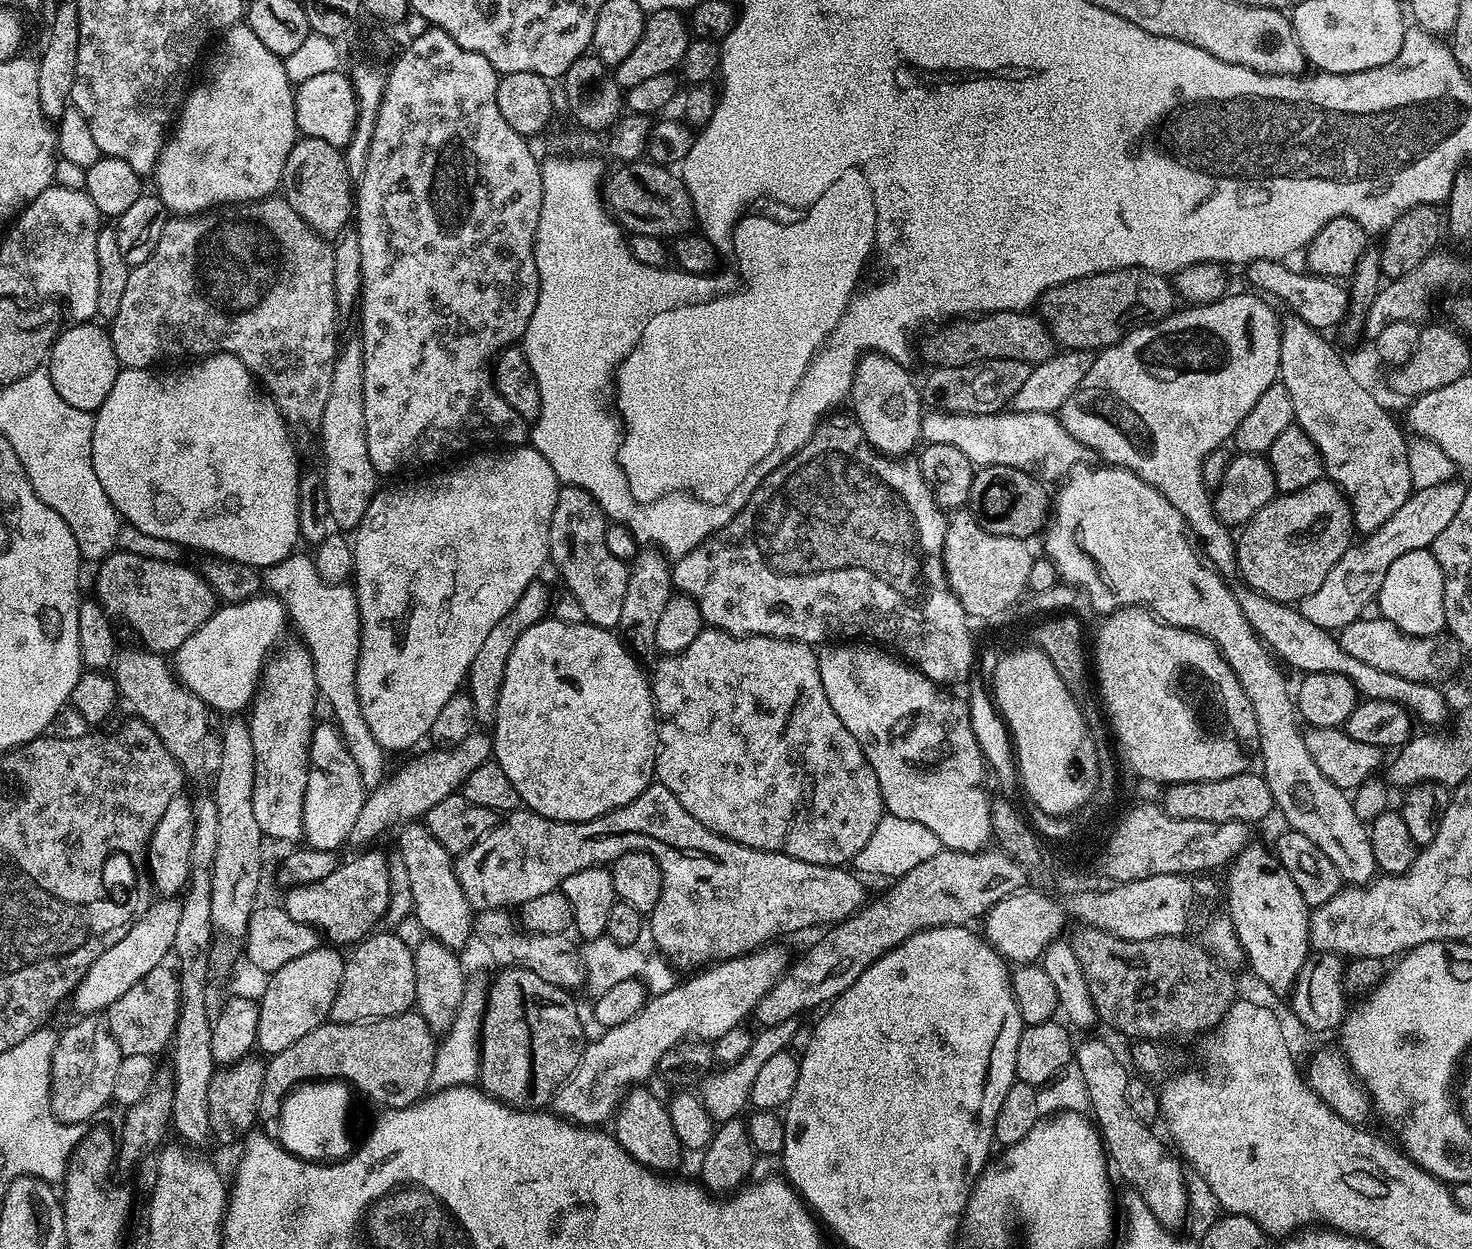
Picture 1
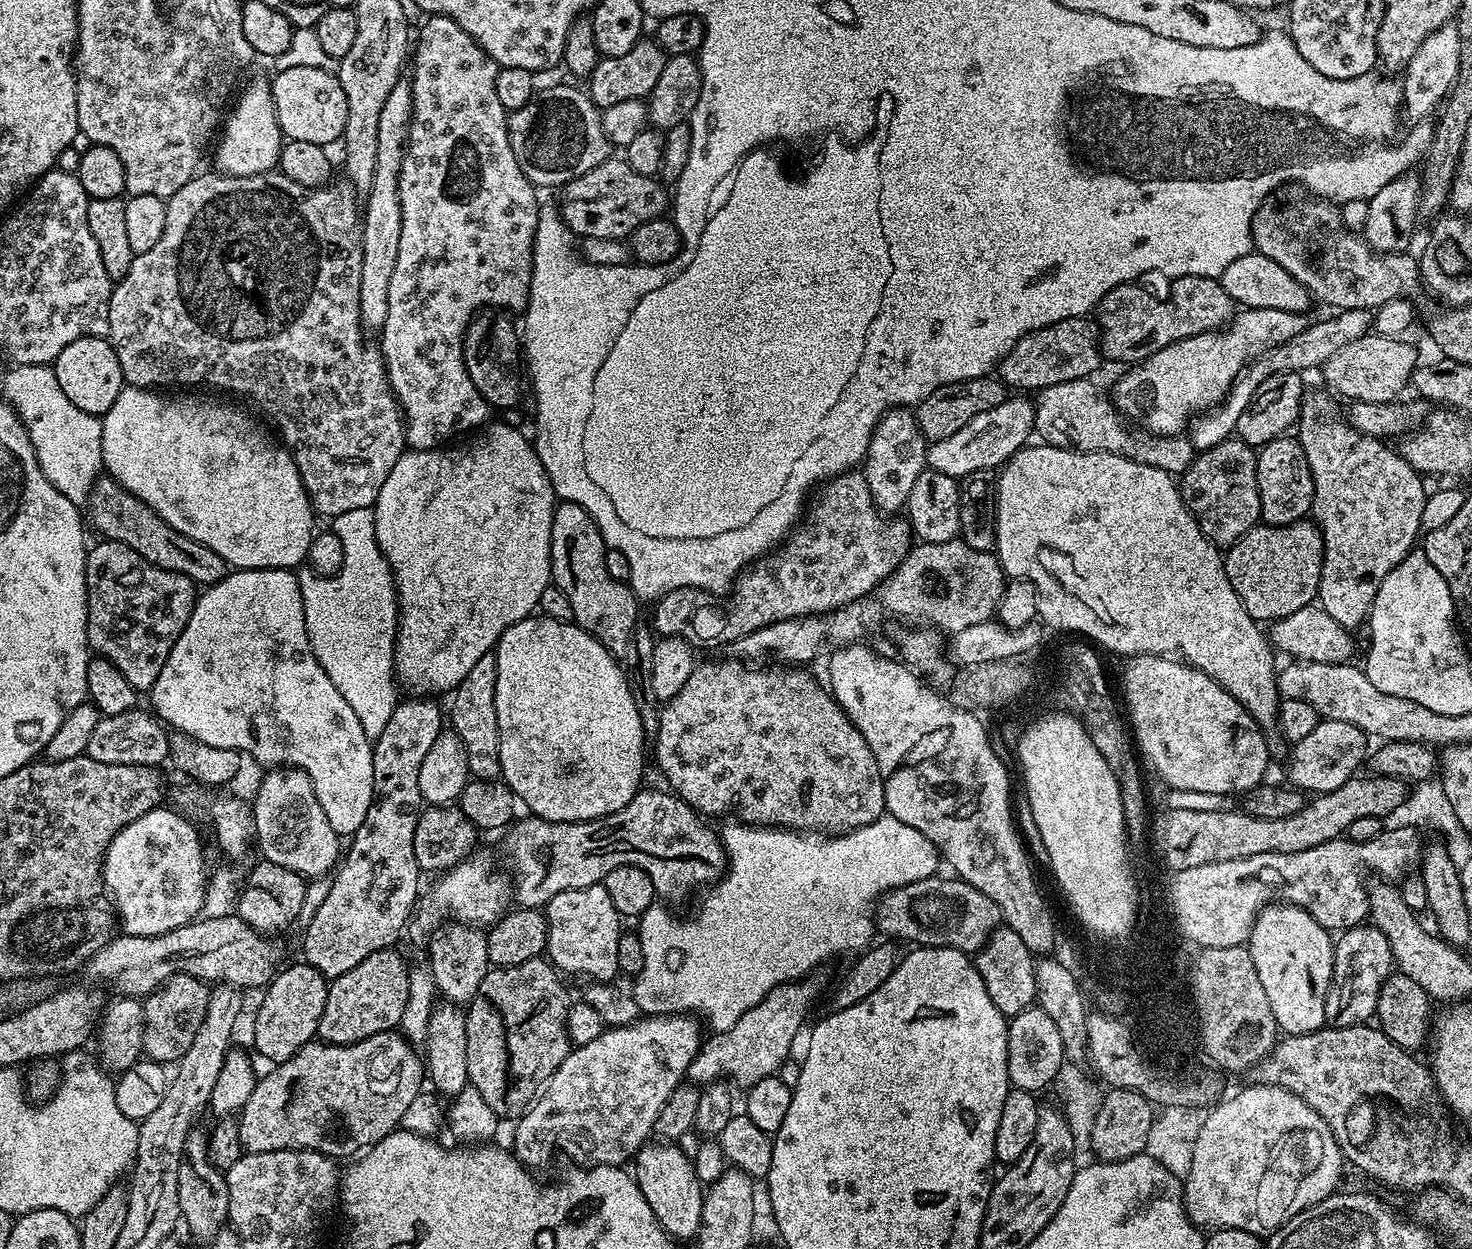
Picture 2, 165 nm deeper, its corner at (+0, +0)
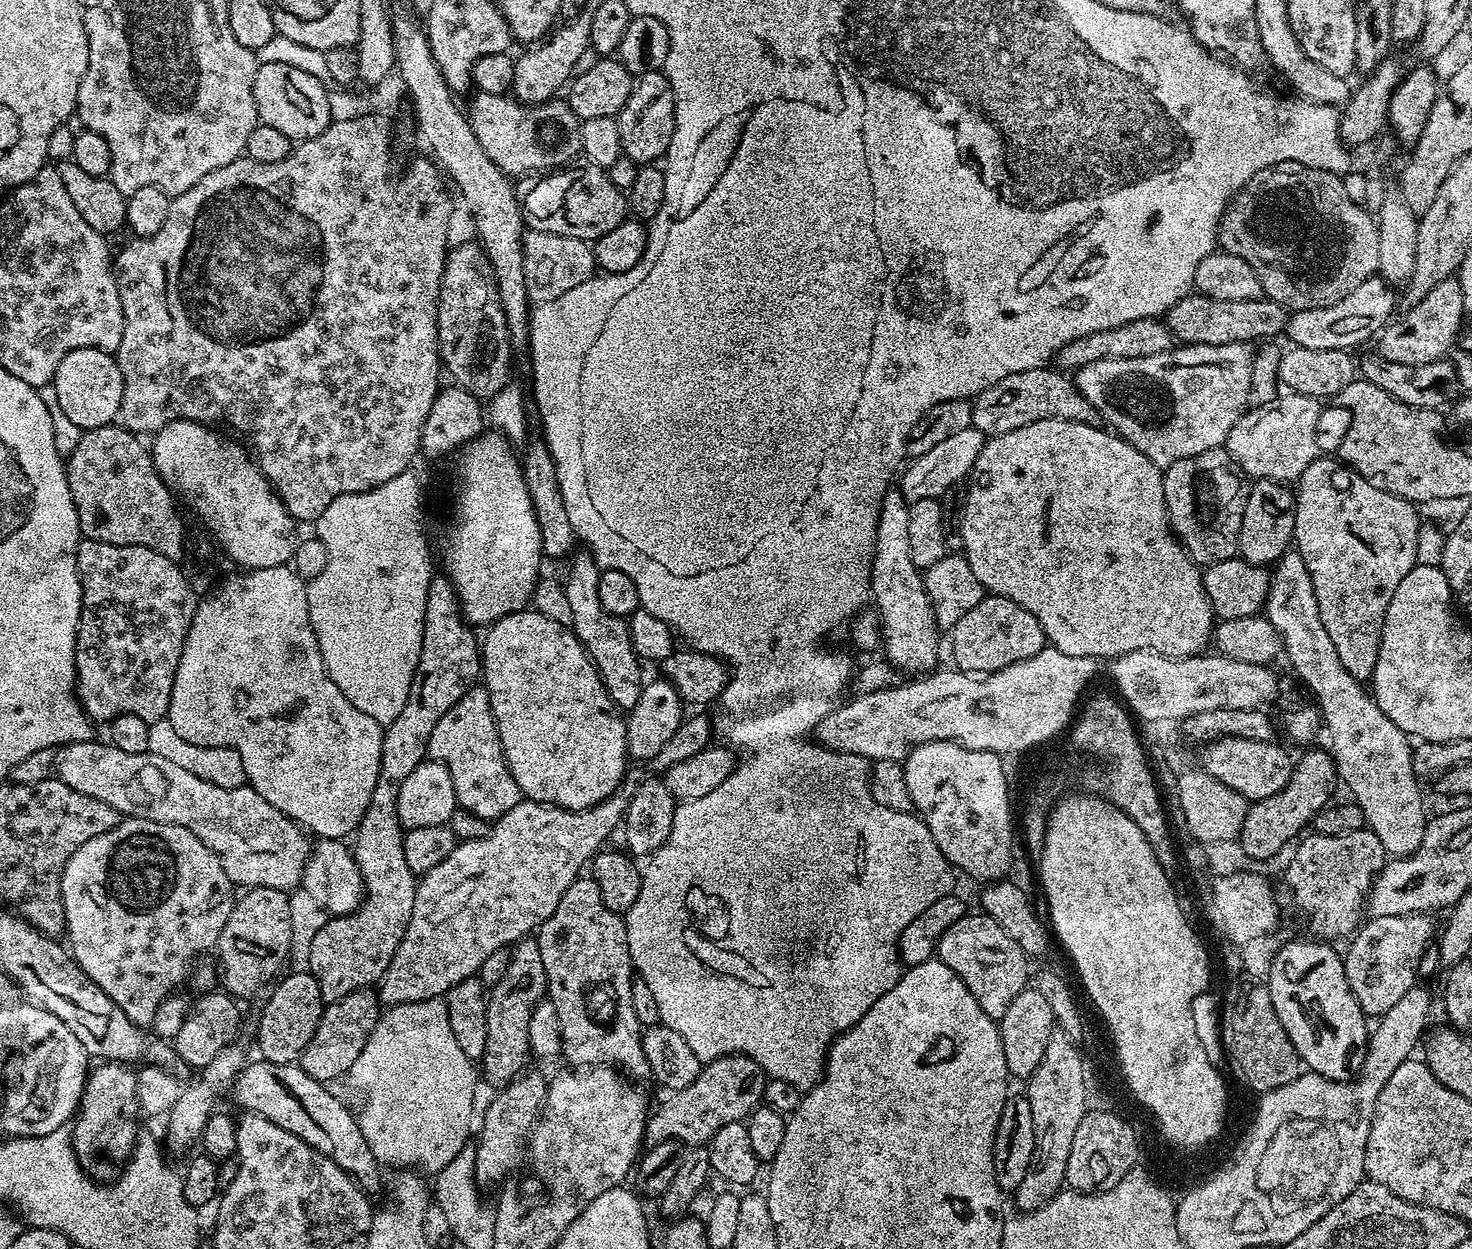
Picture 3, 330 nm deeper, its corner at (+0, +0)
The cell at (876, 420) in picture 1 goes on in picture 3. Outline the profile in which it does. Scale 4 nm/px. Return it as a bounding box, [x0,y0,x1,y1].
[869,488,940,674]

